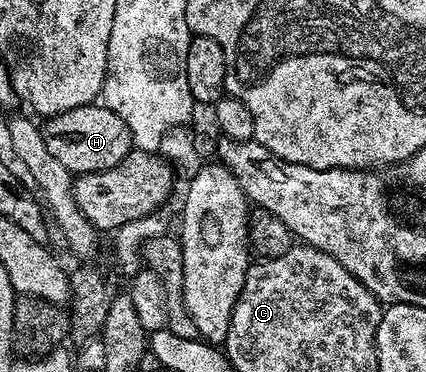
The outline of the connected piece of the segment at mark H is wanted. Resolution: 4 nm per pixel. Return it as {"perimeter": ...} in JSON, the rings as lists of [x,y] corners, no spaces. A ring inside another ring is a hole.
{"perimeter":[[[104,104],[80,106],[71,108],[71,112],[57,114],[44,123],[43,133],[47,152],[51,152],[51,156],[55,156],[55,160],[59,160],[59,164],[63,164],[63,168],[67,168],[74,176],[115,168],[115,164],[123,161],[129,155],[129,151],[134,149],[133,137],[127,124],[123,124],[123,120],[119,120],[119,116],[115,116],[115,112],[111,112]]]}

